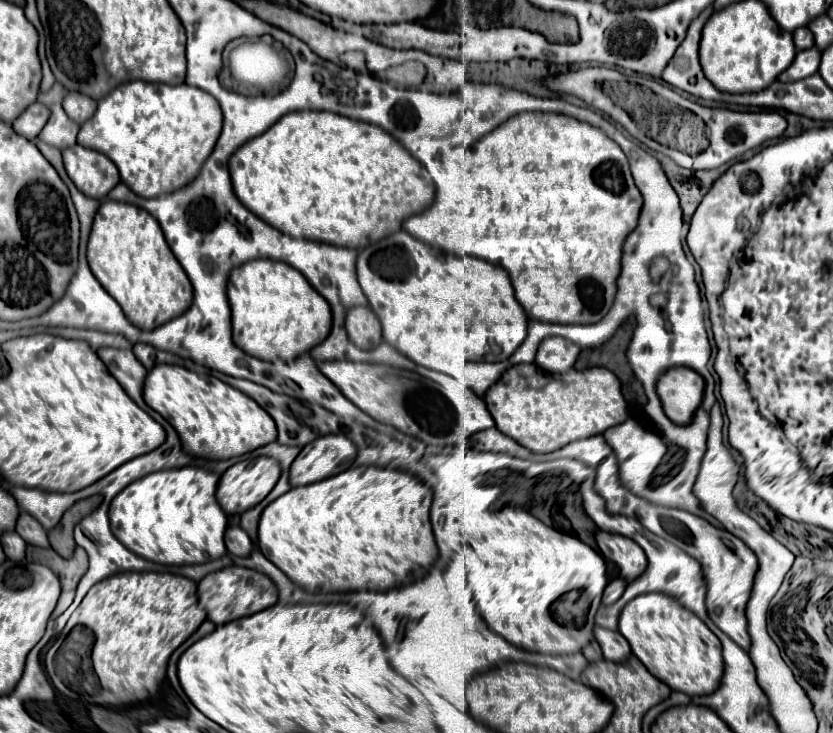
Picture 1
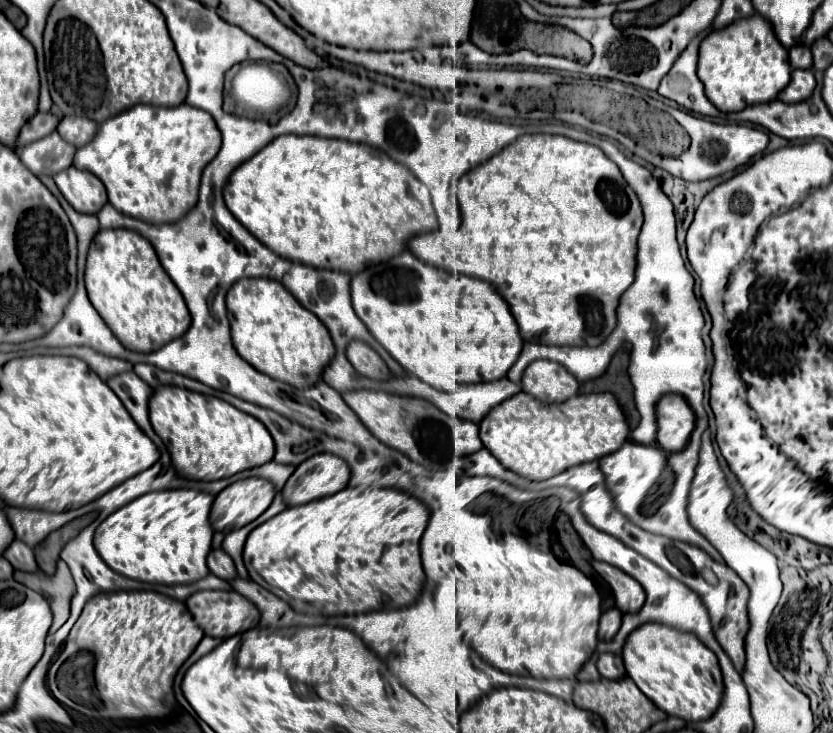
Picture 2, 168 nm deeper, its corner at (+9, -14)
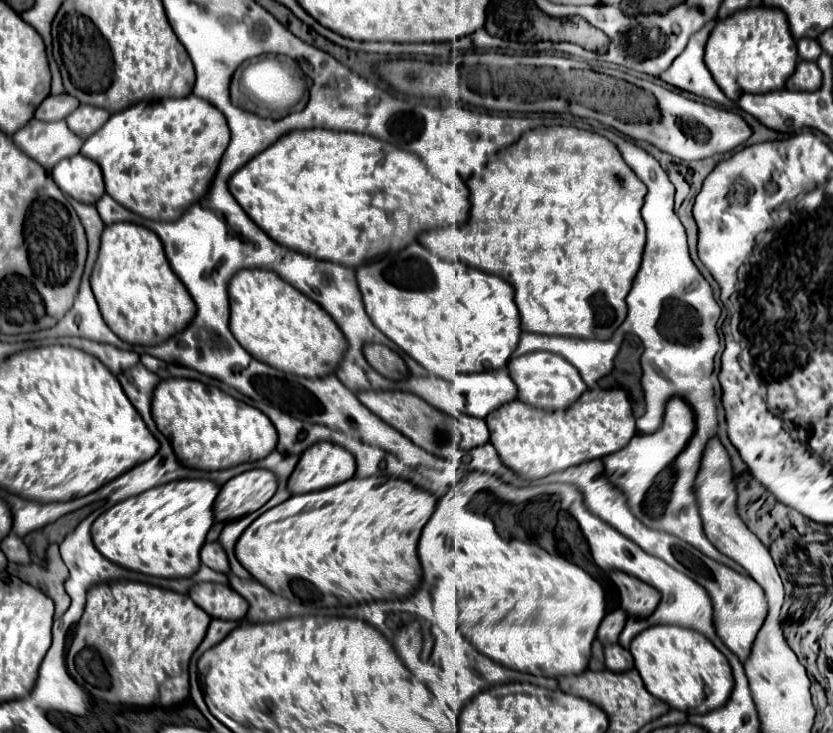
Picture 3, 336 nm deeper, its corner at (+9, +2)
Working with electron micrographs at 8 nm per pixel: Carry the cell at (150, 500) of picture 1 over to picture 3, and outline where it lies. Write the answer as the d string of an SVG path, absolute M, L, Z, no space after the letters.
M177 480L157 488L151 488L139 496L127 498L107 512L103 512L91 526L95 548L113 564L121 564L127 570L157 578L187 578L193 576L199 566L199 550L205 544L205 536L213 524L213 500L219 494L219 486L211 480Z

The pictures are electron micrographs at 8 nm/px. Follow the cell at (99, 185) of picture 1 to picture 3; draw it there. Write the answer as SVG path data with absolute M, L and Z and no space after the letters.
M81 154L61 160L51 170L51 176L55 184L73 200L95 204L105 194L103 174L99 164Z

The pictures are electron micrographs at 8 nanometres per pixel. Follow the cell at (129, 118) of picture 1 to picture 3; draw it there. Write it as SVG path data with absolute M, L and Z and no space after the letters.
M191 94L187 98L139 102L123 112L113 114L101 130L97 130L93 136L85 140L81 154L95 160L101 166L105 176L105 190L121 206L127 206L127 210L149 220L173 222L191 204L207 196L207 188L215 178L219 160L227 148L229 138L231 132L227 128L225 116L207 100L201 100Z

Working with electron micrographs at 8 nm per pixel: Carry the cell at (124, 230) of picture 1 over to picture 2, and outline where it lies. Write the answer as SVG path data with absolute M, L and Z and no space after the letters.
M99 230L89 246L85 286L91 304L119 342L135 352L151 352L179 338L191 324L185 300L167 276L147 238L133 230Z

